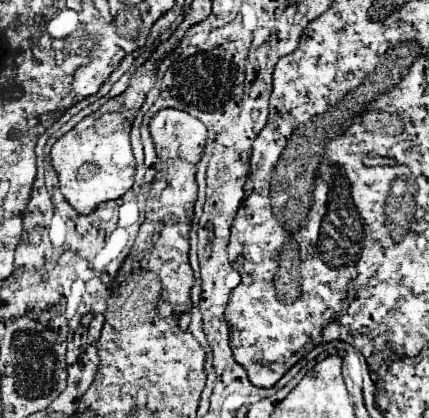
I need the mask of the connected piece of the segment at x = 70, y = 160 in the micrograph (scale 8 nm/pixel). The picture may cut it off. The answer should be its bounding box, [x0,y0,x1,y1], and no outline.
[51,60,156,214]

